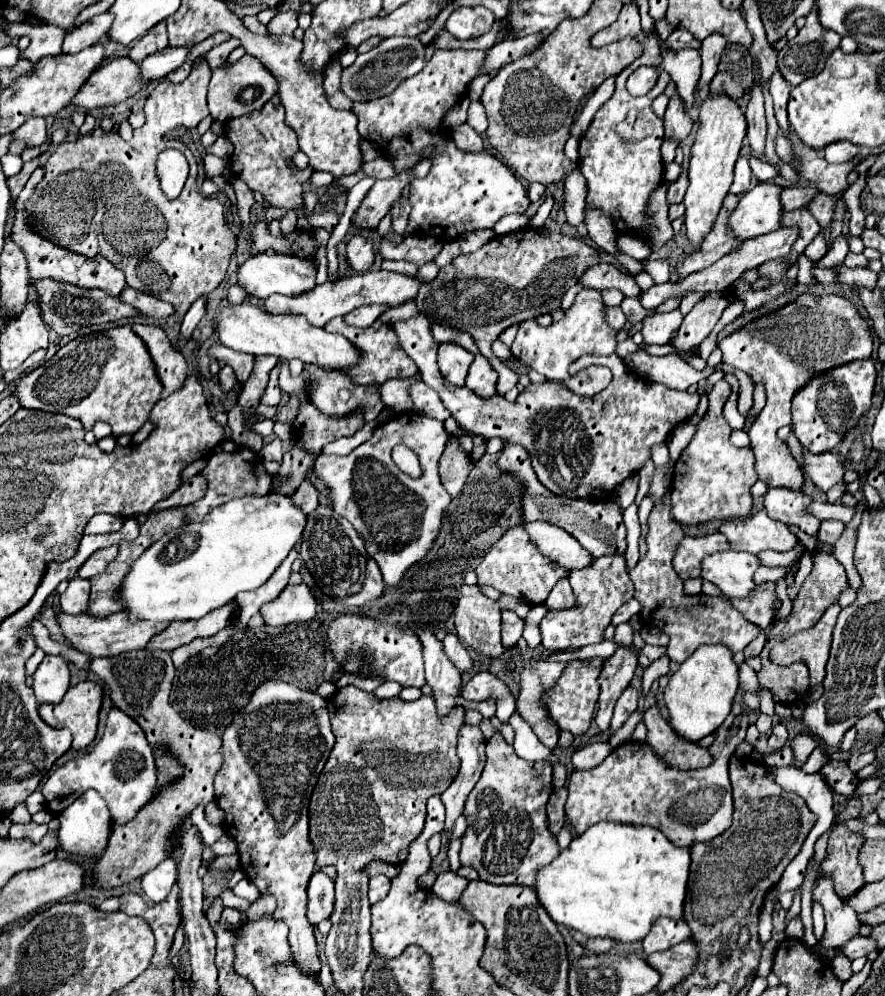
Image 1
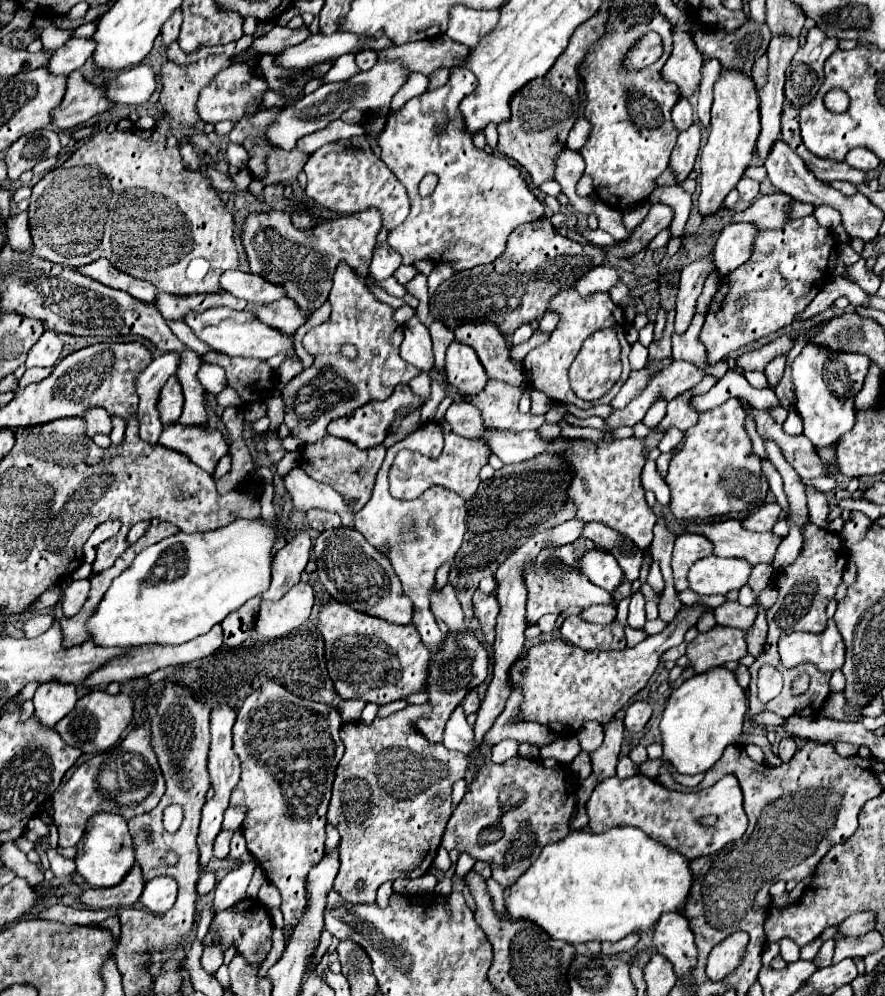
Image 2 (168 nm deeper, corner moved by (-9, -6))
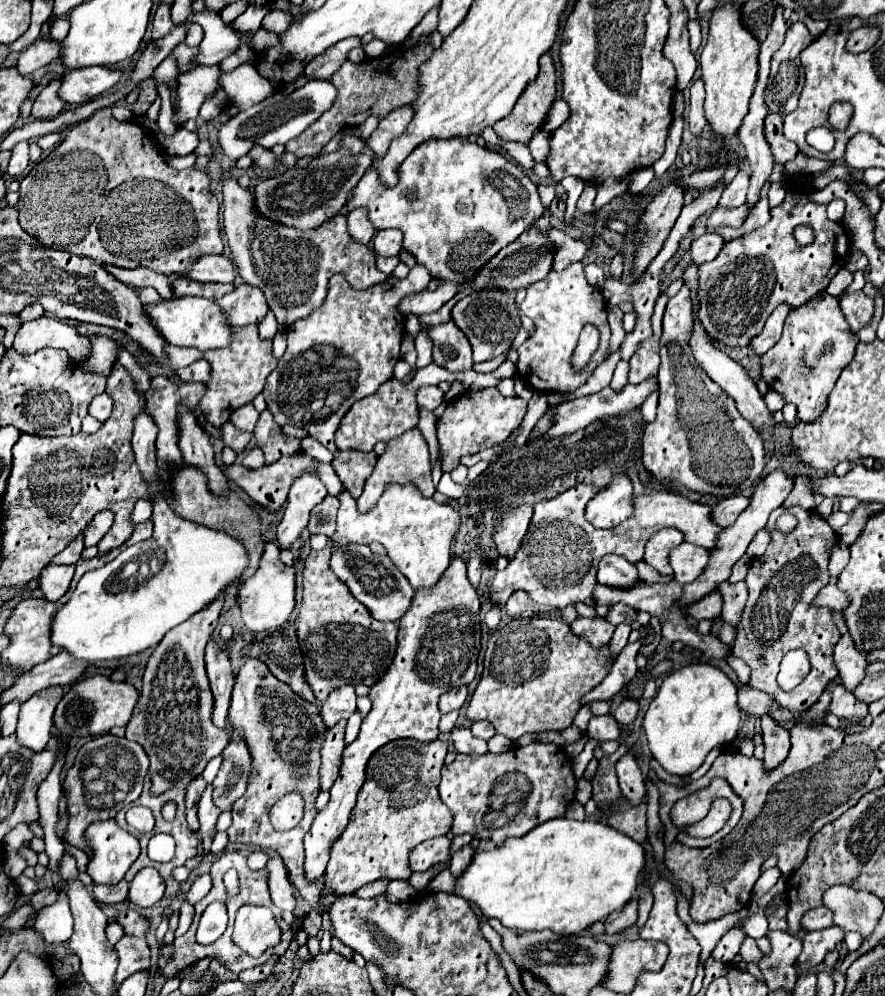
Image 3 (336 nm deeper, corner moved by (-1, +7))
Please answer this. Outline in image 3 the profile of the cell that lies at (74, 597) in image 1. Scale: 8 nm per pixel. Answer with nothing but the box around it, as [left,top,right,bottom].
[39,565,75,601]

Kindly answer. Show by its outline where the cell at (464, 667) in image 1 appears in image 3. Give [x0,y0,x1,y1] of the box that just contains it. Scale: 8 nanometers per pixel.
[333,485,461,591]

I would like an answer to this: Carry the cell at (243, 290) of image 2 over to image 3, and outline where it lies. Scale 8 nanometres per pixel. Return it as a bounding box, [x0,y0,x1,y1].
[187,255,237,283]

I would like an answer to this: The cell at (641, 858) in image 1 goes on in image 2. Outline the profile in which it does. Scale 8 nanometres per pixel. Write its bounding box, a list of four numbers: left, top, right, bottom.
[505,828,689,944]

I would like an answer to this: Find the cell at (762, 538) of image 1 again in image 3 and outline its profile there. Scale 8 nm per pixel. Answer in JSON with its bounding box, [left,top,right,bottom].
[489,485,721,607]

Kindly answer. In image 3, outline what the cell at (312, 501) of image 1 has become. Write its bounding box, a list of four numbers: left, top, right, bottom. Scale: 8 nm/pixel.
[309,495,339,537]

